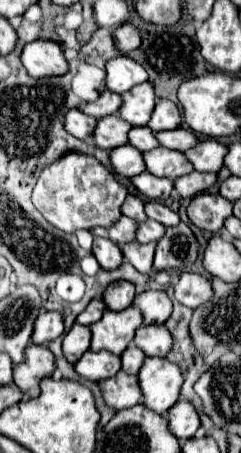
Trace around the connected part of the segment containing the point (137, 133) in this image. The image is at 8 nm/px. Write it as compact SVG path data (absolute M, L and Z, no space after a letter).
M131 127L129 131L129 145L133 145L139 151L151 151L155 149L159 143L153 135L153 131L149 127Z

